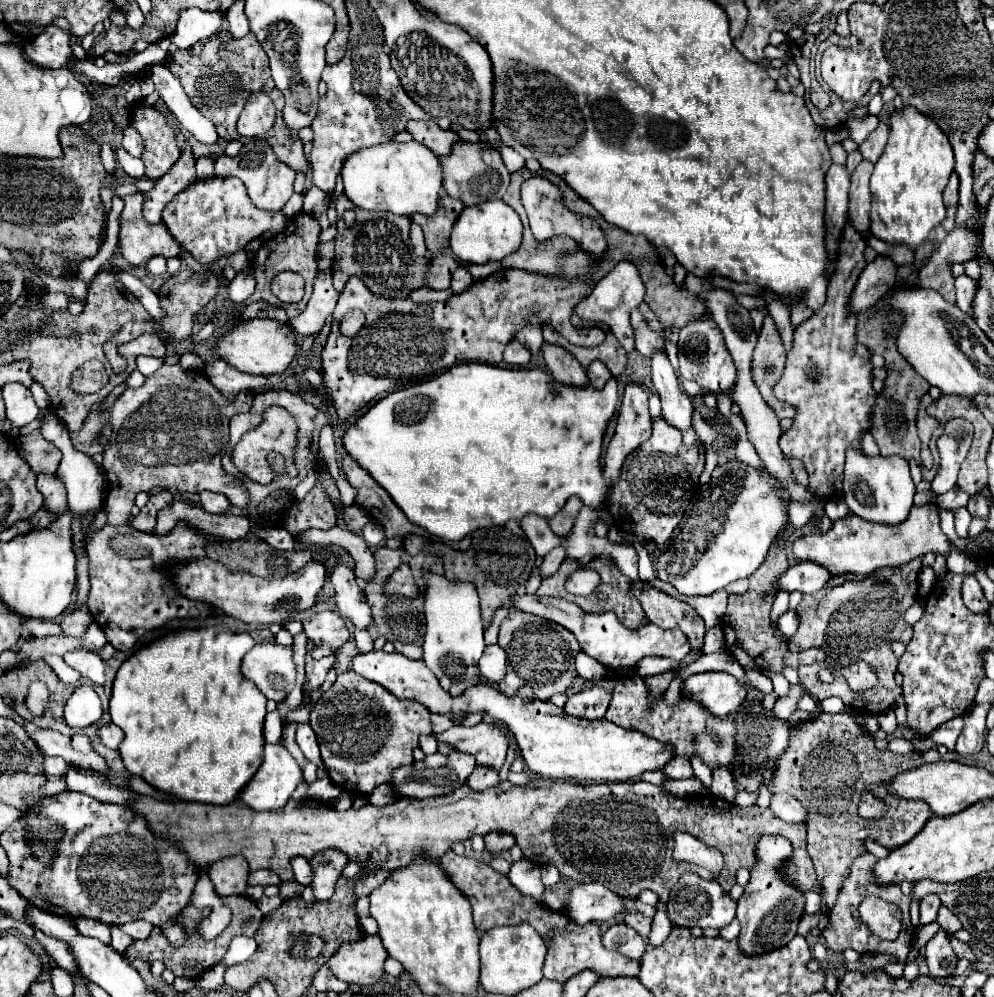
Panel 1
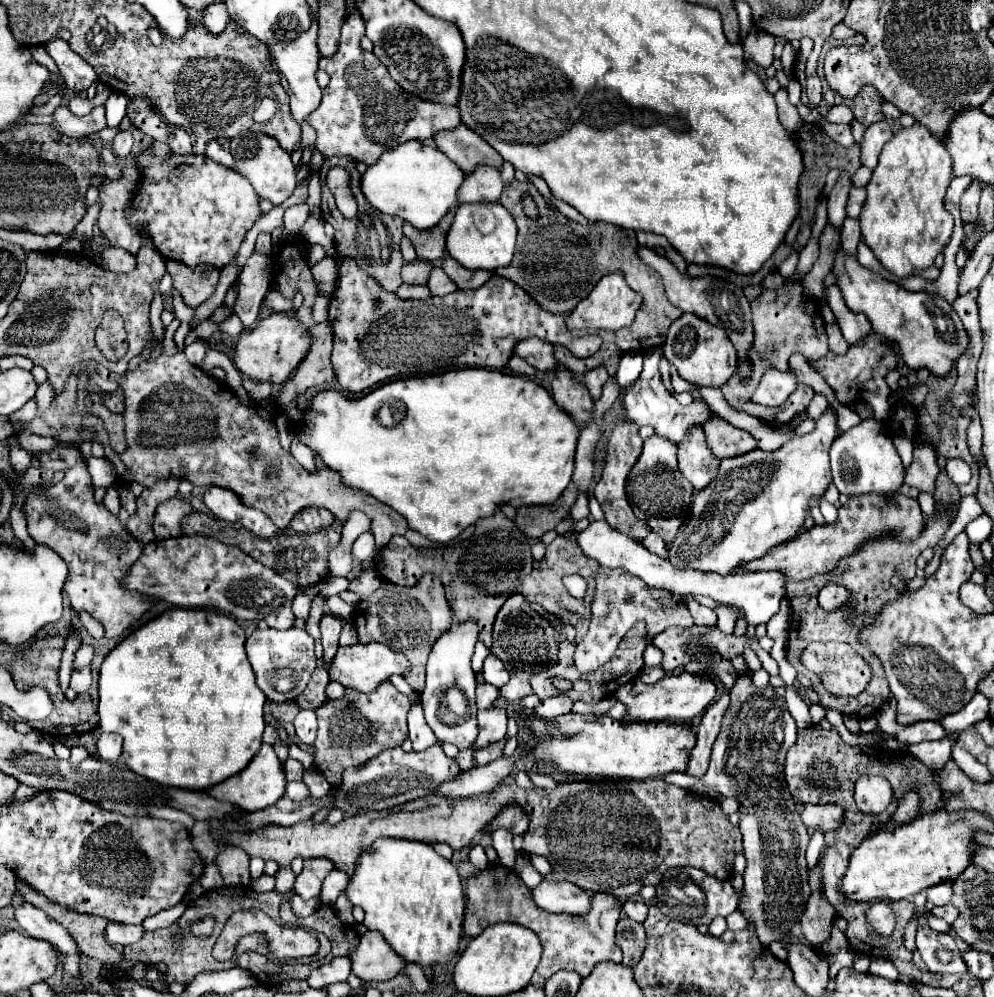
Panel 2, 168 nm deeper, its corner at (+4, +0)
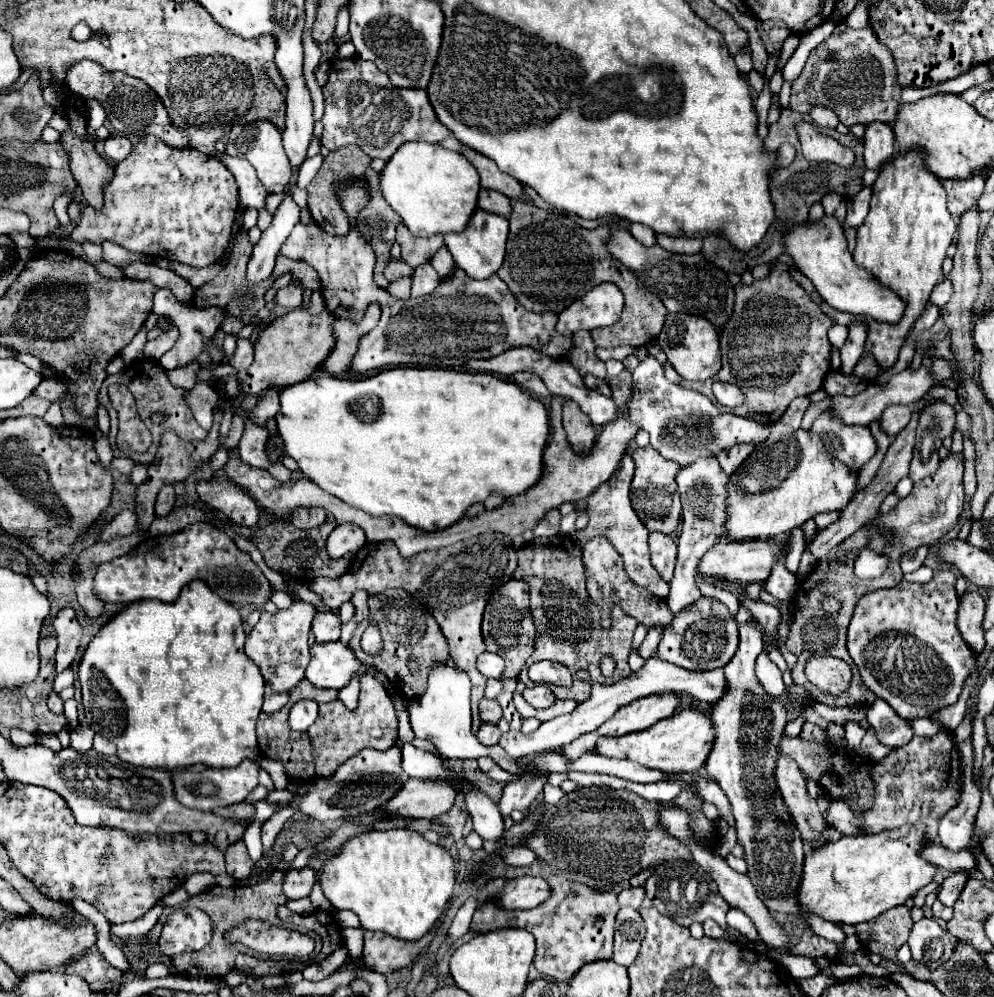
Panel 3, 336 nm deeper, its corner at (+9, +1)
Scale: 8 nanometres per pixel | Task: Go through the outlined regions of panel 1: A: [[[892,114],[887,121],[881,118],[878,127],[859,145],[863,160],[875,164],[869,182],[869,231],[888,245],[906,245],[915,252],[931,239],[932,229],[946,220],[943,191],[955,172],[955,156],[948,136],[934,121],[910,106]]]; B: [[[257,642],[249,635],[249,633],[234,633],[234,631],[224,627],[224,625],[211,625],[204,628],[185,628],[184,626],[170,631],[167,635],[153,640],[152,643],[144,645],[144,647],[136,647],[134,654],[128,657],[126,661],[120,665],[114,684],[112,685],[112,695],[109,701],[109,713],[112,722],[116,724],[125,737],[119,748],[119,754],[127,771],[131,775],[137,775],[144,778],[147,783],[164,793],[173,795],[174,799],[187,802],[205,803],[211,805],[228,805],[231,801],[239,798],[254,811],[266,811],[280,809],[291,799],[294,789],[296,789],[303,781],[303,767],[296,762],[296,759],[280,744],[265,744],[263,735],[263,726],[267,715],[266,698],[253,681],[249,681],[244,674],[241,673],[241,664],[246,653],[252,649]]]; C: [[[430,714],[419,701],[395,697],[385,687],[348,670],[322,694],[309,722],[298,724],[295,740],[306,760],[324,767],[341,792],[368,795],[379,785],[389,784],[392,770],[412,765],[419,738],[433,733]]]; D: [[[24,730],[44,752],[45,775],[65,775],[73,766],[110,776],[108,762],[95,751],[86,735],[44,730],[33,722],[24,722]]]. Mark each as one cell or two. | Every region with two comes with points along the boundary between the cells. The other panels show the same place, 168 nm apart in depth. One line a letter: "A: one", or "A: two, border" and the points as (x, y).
A: two, border (887, 120), (889, 130), (887, 141), (875, 164)
B: two, border (265, 744), (262, 749), (261, 763), (251, 778), (239, 790), (237, 793), (238, 797)
C: two, border (309, 722), (318, 743), (322, 765)
D: two, border (46, 757), (58, 755), (71, 765)

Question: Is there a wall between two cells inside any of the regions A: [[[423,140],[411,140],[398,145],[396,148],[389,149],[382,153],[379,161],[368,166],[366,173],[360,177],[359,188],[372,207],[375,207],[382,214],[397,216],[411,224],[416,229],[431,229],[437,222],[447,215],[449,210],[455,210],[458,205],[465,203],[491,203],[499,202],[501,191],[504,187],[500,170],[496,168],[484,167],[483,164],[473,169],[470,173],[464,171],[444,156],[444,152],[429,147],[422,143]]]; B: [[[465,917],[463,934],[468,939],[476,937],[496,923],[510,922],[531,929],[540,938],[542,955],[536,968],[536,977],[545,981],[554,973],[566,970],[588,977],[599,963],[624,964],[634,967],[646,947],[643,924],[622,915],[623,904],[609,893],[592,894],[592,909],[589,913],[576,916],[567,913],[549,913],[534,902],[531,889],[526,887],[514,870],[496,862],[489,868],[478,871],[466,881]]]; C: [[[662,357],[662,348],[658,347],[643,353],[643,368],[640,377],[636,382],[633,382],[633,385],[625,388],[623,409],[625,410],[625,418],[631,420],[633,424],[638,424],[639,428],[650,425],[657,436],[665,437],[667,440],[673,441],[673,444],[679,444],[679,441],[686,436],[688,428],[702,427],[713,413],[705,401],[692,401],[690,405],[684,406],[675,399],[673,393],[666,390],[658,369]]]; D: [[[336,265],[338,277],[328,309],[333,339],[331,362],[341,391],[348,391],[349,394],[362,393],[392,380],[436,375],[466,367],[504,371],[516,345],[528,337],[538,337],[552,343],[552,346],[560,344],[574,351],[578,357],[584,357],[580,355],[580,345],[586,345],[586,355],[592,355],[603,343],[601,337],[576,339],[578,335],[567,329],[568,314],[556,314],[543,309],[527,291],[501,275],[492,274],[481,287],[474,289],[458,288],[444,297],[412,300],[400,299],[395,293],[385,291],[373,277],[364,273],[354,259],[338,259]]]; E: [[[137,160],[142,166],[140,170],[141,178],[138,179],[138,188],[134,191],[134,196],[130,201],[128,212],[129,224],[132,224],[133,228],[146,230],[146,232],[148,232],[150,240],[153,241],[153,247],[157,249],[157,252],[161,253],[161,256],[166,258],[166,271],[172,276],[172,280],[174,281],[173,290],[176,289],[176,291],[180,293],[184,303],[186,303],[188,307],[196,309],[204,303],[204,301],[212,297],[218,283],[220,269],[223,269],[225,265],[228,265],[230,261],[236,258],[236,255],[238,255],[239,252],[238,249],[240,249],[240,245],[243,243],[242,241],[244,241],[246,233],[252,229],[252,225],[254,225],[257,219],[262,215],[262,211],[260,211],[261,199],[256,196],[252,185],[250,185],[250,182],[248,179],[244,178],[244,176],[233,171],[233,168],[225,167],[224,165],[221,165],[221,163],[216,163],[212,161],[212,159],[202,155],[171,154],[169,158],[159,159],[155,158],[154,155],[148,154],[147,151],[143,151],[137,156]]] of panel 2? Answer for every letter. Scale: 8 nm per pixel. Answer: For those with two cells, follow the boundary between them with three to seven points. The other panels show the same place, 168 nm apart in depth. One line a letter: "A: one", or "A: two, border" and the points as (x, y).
A: two, border (465, 174), (456, 192), (456, 202), (458, 204)
B: two, border (622, 915), (617, 920), (614, 929), (615, 942), (622, 953), (622, 963)
C: one
D: one
E: two, border (166, 260), (179, 260), (189, 266), (205, 263), (215, 266), (219, 270)

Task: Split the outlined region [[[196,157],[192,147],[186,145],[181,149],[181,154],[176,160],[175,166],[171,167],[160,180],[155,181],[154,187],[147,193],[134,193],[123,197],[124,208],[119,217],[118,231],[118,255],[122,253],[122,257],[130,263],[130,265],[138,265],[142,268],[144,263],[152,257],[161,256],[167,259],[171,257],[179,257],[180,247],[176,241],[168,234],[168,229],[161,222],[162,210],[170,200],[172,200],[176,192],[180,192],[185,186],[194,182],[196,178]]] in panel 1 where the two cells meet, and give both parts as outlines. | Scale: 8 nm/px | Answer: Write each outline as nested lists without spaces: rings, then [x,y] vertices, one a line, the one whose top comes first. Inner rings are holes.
[[[186,145],[181,149],[181,154],[176,160],[175,166],[171,167],[160,180],[155,181],[154,187],[144,194],[142,211],[144,219],[151,225],[161,223],[162,210],[176,192],[180,192],[185,186],[194,182],[196,178],[196,157],[192,147]]]
[[[141,192],[123,197],[124,208],[119,217],[118,231],[118,255],[122,253],[122,257],[130,263],[130,265],[138,265],[142,268],[144,263],[152,257],[161,256],[167,259],[171,257],[179,257],[180,247],[176,241],[168,234],[163,222],[160,224],[149,224],[143,216],[142,205],[144,202],[144,194]]]

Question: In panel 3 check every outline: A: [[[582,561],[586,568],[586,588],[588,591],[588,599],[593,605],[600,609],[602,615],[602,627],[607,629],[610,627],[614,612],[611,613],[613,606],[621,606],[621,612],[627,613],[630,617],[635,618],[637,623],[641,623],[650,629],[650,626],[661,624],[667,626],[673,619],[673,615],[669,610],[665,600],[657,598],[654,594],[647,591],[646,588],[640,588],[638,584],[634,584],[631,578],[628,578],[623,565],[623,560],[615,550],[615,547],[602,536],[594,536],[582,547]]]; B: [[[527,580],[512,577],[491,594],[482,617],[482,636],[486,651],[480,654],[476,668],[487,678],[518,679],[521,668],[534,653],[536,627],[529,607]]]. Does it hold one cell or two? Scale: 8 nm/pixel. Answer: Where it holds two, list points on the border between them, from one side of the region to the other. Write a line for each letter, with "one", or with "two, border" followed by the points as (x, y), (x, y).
A: one
B: two, border (486, 651), (497, 653), (504, 660), (505, 665), (501, 675), (503, 677)

